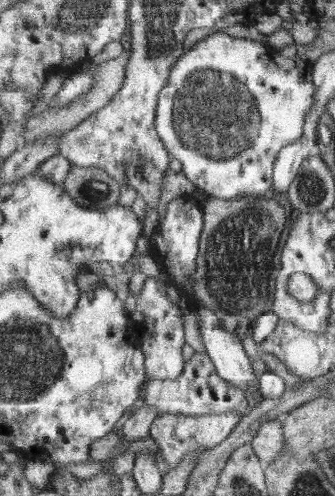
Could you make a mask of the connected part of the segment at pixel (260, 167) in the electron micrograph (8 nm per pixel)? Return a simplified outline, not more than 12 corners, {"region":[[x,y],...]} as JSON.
{"region":[[214,32],[156,130],[210,197],[269,194],[314,63]]}

